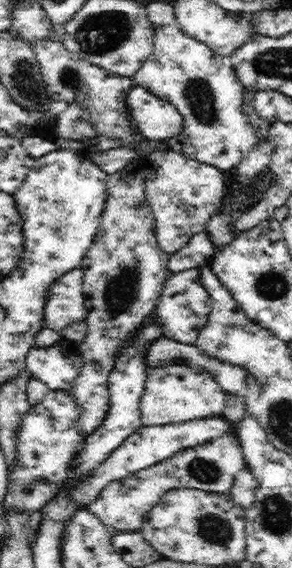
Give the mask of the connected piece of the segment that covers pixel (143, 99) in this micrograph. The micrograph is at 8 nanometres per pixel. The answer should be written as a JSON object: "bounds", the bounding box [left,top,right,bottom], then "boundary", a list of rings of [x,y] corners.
{"bounds":[125,85,183,142],"boundary":[[[134,85],[126,93],[125,105],[135,120],[135,130],[150,142],[167,140],[182,132],[183,116],[178,109],[142,86]]]}

